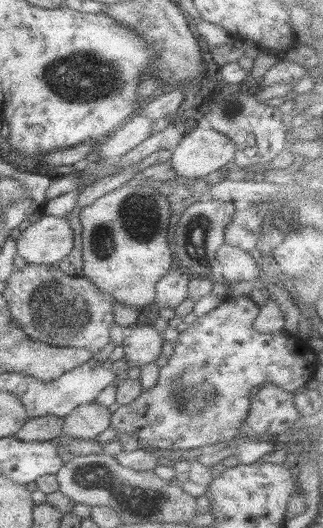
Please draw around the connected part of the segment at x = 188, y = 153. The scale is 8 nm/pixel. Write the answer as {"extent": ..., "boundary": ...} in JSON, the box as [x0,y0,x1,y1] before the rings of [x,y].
{"extent":[168,123,235,178],"boundary":[[[204,123],[184,134],[172,149],[168,165],[182,178],[200,178],[233,159],[235,144]]]}

